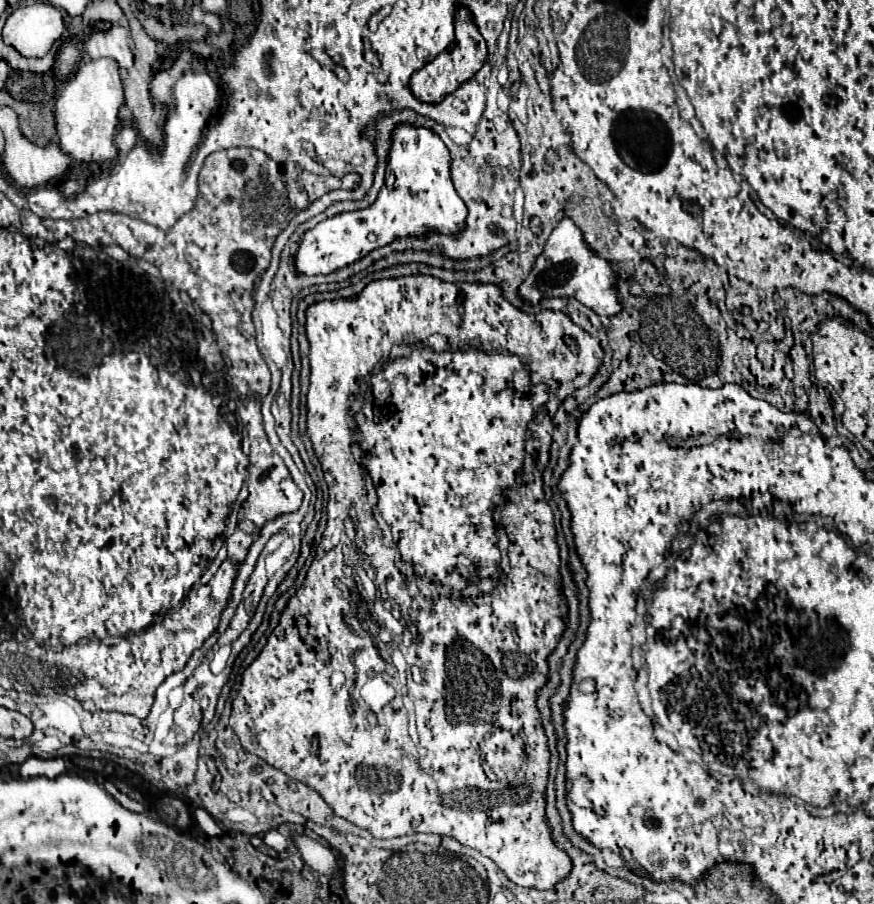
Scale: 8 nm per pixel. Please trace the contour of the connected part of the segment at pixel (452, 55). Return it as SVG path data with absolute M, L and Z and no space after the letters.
M457 7L455 11L455 41L445 49L441 55L437 55L433 61L429 61L423 69L415 71L411 77L411 91L417 99L425 103L439 103L445 95L453 93L461 83L469 81L487 61L487 45L481 37L473 15L465 7Z

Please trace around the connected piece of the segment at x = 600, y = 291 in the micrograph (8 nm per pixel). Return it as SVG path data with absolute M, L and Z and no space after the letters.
M563 217L551 231L543 253L537 257L533 271L523 281L519 293L529 305L537 305L541 297L573 297L601 317L621 313L621 303L617 301L617 273L613 273L609 261L597 257L597 253L585 245L581 229L569 217Z

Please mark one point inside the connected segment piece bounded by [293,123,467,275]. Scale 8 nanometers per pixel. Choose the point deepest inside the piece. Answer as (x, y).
(418, 195)

